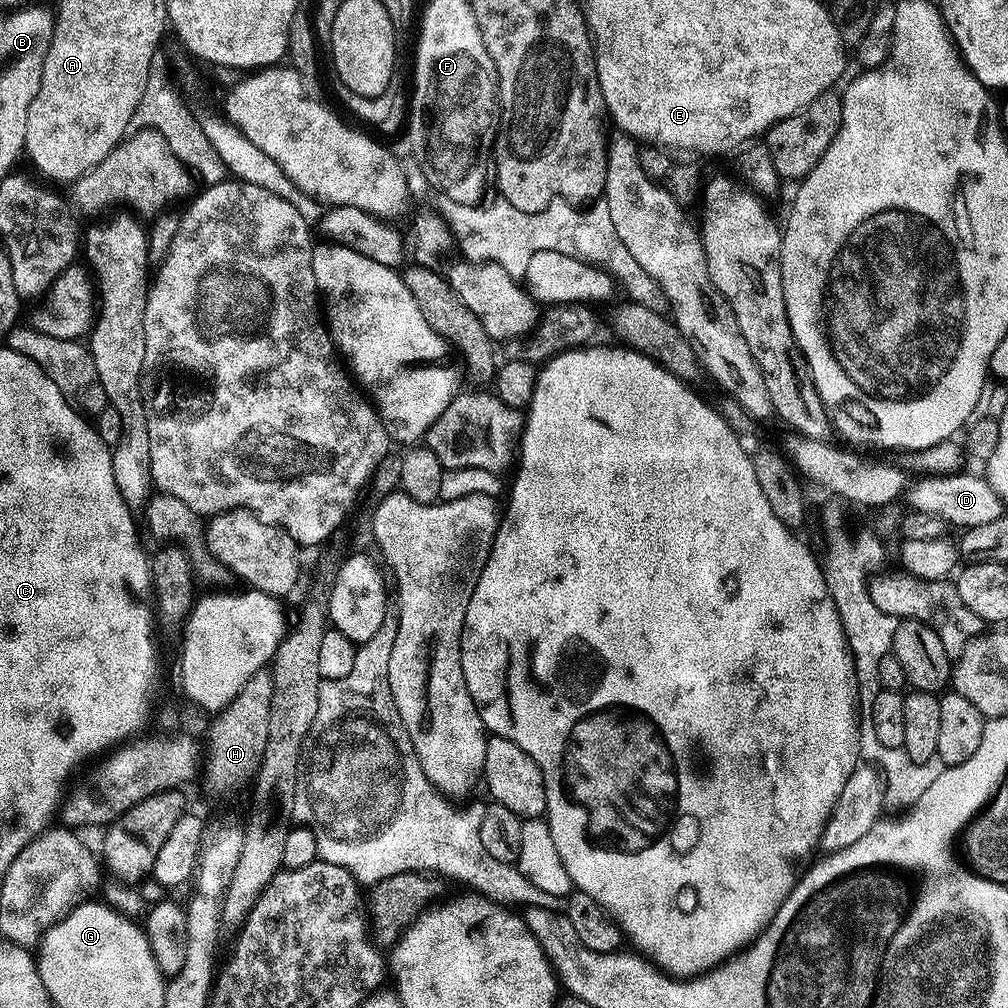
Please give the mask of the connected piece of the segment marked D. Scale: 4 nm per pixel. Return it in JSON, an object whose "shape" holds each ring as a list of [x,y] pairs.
{"shape":[[[961,470],[954,476],[920,476],[907,485],[906,500],[908,496],[908,508],[913,512],[930,514],[942,518],[945,525],[956,527],[956,530],[982,526],[982,522],[990,522],[993,518],[998,518],[1006,510],[1005,501],[1001,500],[997,492],[989,486],[987,479],[983,475],[971,476],[968,470]]]}

